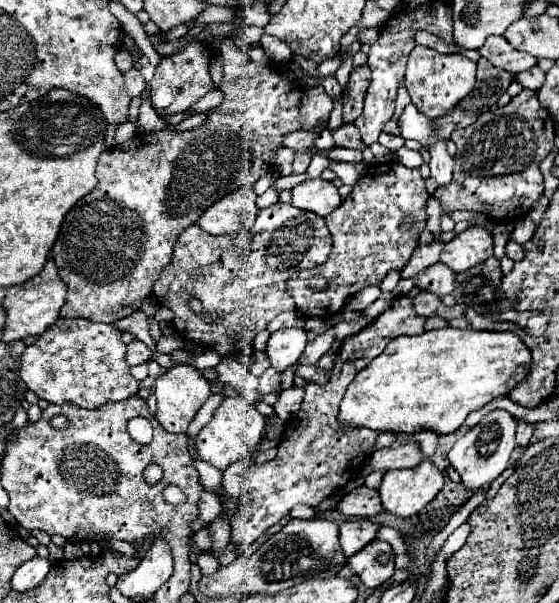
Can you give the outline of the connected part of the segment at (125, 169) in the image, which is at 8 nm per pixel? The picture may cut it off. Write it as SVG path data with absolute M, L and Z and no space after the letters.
M225 38L223 40L223 46L221 46L221 58L223 58L223 80L219 84L219 90L223 92L223 104L225 104L225 110L223 106L219 108L213 108L207 112L207 122L197 126L197 128L191 128L187 132L169 132L169 130L157 130L157 132L137 132L131 140L127 140L123 146L119 148L111 148L111 150L105 150L99 158L99 164L97 164L97 188L87 194L83 200L79 200L71 212L67 214L65 222L63 222L63 228L59 232L59 238L53 246L53 260L59 268L59 276L61 280L67 284L69 292L67 292L67 302L61 310L61 316L63 318L87 318L87 320L93 320L93 322L105 322L105 324L113 324L121 318L127 318L129 314L133 314L135 310L141 308L141 302L151 294L151 286L155 282L155 278L161 274L161 270L171 262L171 254L173 254L173 246L181 234L181 230L185 230L187 226L195 224L201 214L213 206L217 200L221 200L225 194L231 194L233 190L249 184L253 186L265 172L269 172L275 164L273 164L273 158L275 158L275 150L277 148L283 148L283 136L289 134L289 132L295 132L301 128L301 120L299 120L299 102L303 98L303 90L301 90L301 84L291 80L291 78L285 78L283 76L283 68L281 64L277 62L269 62L267 66L257 66L249 60L249 56L235 46L235 42L231 38Z

